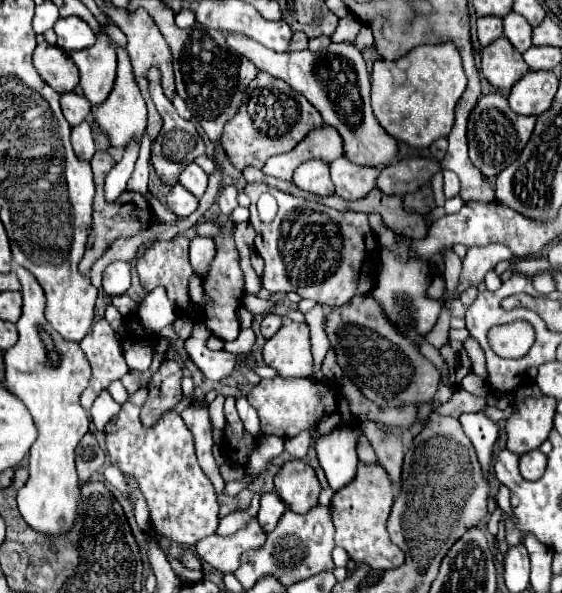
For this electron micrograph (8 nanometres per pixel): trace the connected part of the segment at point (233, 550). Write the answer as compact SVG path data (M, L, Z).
M257 517L249 519L247 525L233 535L211 535L197 543L197 553L203 561L219 571L237 571L241 565L241 553L251 549L263 549L267 533L263 533Z

